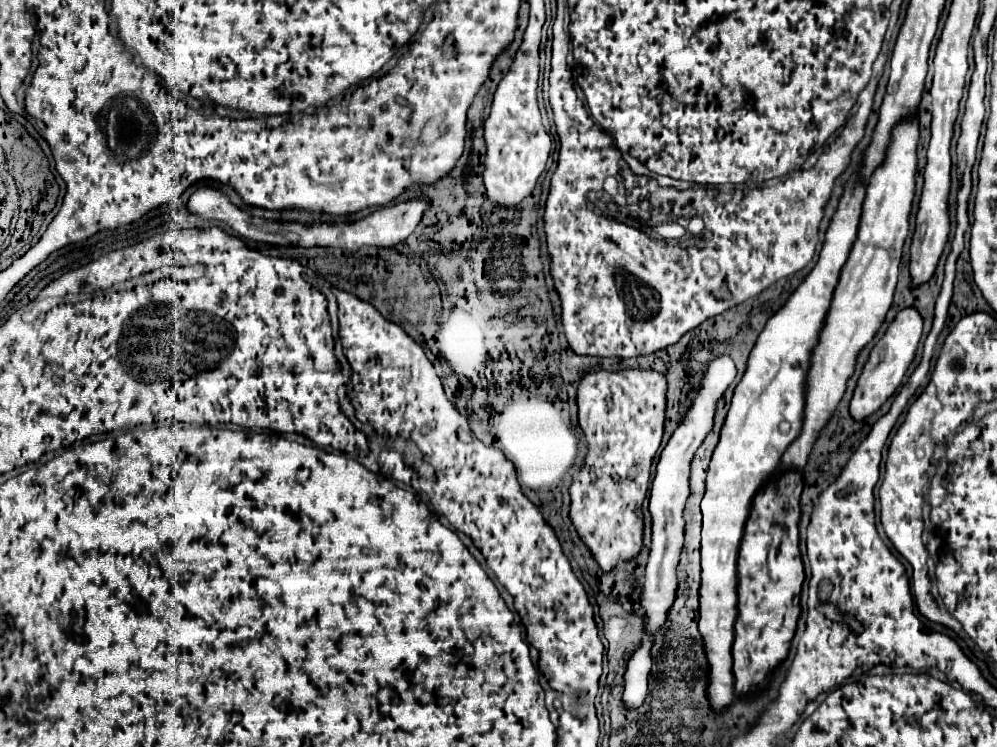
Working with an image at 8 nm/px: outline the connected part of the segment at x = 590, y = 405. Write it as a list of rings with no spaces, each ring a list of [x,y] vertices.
[[[623,369],[623,371],[591,371],[587,375],[581,377],[579,387],[577,387],[577,419],[579,419],[579,427],[585,433],[585,441],[587,441],[587,455],[585,455],[585,463],[583,469],[579,473],[573,475],[573,483],[569,487],[569,495],[571,495],[571,505],[569,505],[569,517],[575,525],[575,531],[579,535],[579,539],[587,545],[587,549],[591,551],[593,559],[597,561],[599,569],[603,573],[611,573],[617,563],[627,563],[627,561],[635,561],[637,555],[643,549],[643,507],[641,503],[647,497],[647,487],[649,487],[649,475],[651,475],[651,461],[661,445],[663,439],[663,429],[665,429],[665,405],[667,405],[667,379],[665,373],[661,371],[653,371],[653,369]]]

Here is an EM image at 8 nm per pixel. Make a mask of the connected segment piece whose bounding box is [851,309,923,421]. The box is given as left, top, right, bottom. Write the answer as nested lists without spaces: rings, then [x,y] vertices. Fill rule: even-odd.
[[[915,309],[899,311],[899,315],[889,325],[883,339],[877,341],[877,345],[873,347],[873,351],[869,355],[869,361],[863,367],[863,373],[857,381],[857,389],[855,389],[853,399],[851,399],[851,417],[855,421],[863,421],[869,415],[873,415],[897,391],[897,387],[903,383],[903,377],[905,377],[913,357],[915,357],[915,351],[917,351],[917,345],[919,345],[919,339],[921,339],[921,331],[923,331],[923,321],[921,321],[921,315]]]

